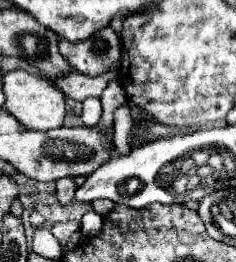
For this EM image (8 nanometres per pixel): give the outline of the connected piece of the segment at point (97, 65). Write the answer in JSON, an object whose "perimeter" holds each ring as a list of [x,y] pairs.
{"perimeter":[[[103,28],[95,36],[77,44],[61,38],[59,50],[77,72],[95,78],[109,72],[111,64],[119,60],[121,40],[113,28]]]}

